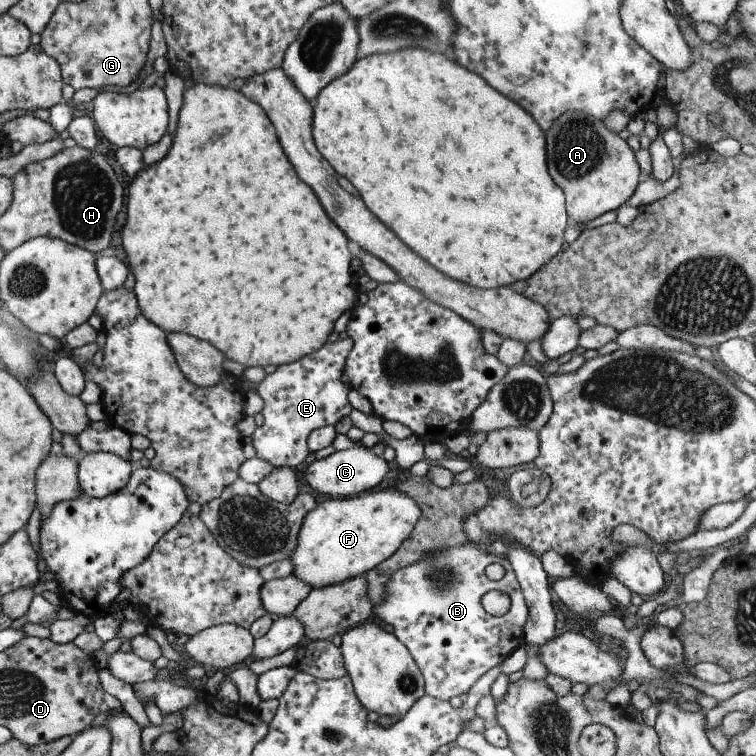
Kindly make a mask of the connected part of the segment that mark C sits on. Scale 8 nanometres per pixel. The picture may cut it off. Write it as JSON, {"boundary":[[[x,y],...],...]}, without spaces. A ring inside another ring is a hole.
{"boundary":[[[351,447],[311,461],[304,470],[304,480],[313,492],[321,496],[347,498],[357,492],[375,488],[385,478],[388,470],[387,462],[382,457],[375,456],[366,447]]]}

